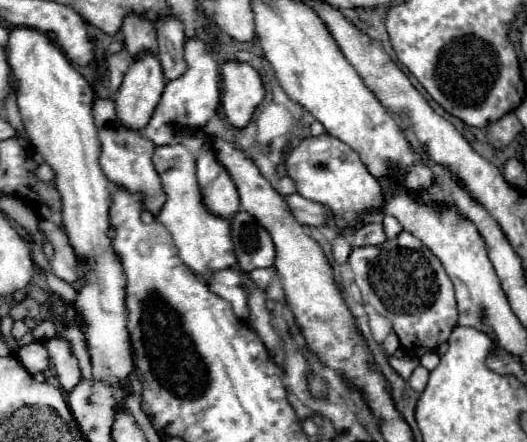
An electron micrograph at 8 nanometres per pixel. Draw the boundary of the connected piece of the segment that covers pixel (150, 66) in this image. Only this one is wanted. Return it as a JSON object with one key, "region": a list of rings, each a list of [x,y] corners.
{"region":[[[148,53],[138,55],[134,59],[134,63],[130,65],[130,69],[128,69],[128,73],[124,77],[124,83],[122,83],[122,87],[120,87],[118,95],[116,95],[116,101],[114,101],[116,103],[118,121],[124,127],[132,129],[132,131],[142,131],[148,125],[148,121],[150,121],[150,117],[152,117],[160,97],[162,97],[164,85],[166,85],[166,81],[164,81],[164,73],[162,73],[160,61],[154,55],[148,55]]]}

